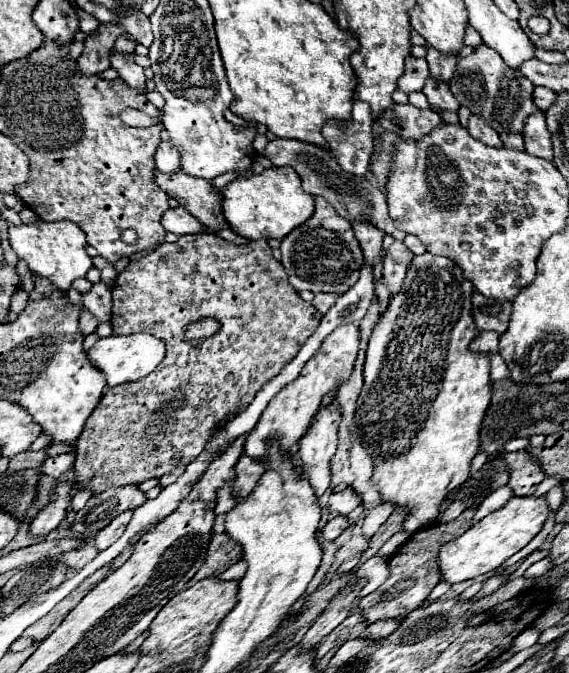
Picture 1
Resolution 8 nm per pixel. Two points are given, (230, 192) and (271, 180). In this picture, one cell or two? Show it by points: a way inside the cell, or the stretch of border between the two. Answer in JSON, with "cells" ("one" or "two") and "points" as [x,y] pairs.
{"cells":"one","points":[[253,193]]}

